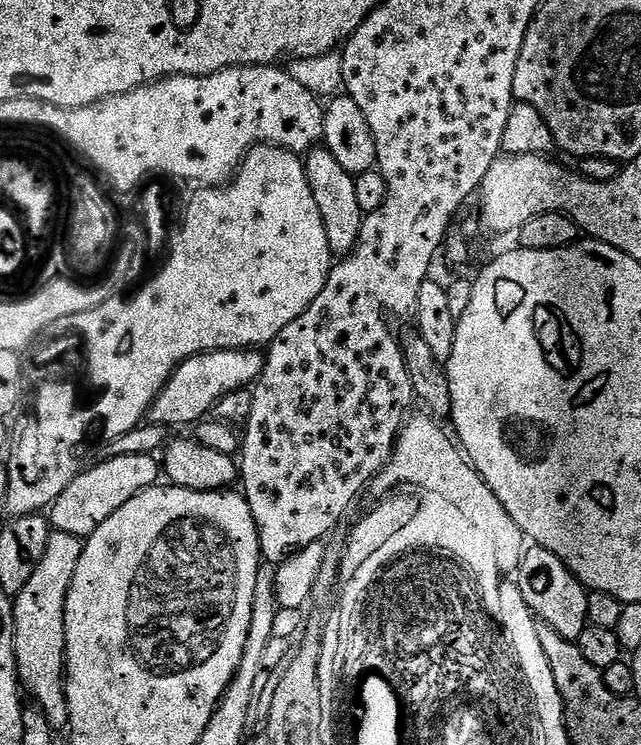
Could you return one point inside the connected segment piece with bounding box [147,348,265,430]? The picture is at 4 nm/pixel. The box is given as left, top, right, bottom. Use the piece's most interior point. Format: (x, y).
(196, 385)

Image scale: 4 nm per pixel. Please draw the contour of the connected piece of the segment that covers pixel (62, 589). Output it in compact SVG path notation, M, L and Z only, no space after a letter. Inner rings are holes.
M53 530L46 542L46 552L38 570L34 570L30 582L14 598L14 654L16 655L16 675L20 677L23 691L36 699L37 709L41 709L53 729L68 728L68 703L64 693L64 651L66 650L66 598L74 578L74 570L82 558L84 540L74 534Z

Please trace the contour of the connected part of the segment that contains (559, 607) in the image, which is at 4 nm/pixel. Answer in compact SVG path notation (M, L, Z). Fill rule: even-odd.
M532 546L520 559L518 585L526 606L541 625L553 628L562 638L579 641L588 623L589 589L550 550Z

